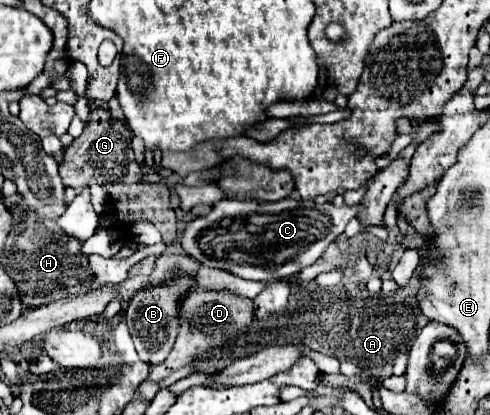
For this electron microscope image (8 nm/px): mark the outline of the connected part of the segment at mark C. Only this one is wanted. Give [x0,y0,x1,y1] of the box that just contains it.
[182,196,360,282]

